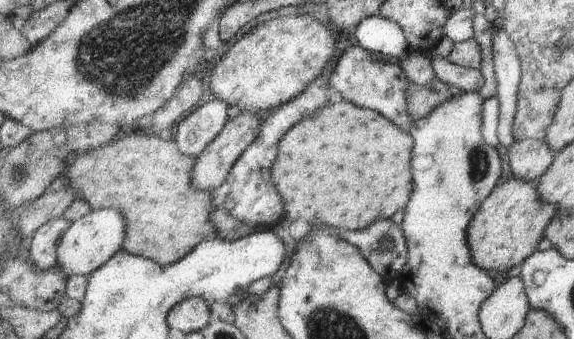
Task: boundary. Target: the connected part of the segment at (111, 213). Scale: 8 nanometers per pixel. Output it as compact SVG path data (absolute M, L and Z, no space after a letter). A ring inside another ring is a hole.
M119 209L92 211L72 224L59 249L59 266L70 276L91 276L124 250L128 222Z

